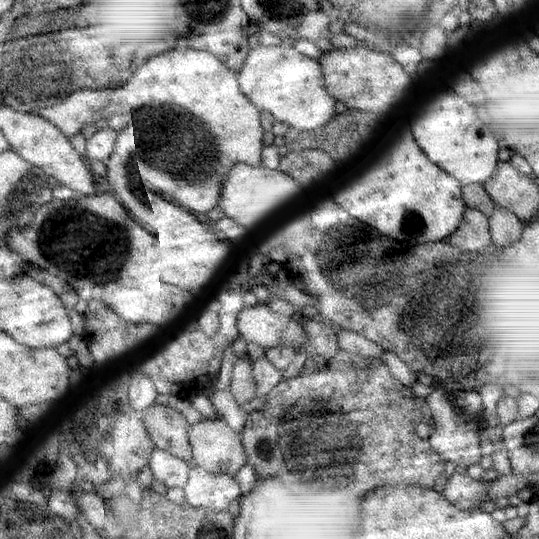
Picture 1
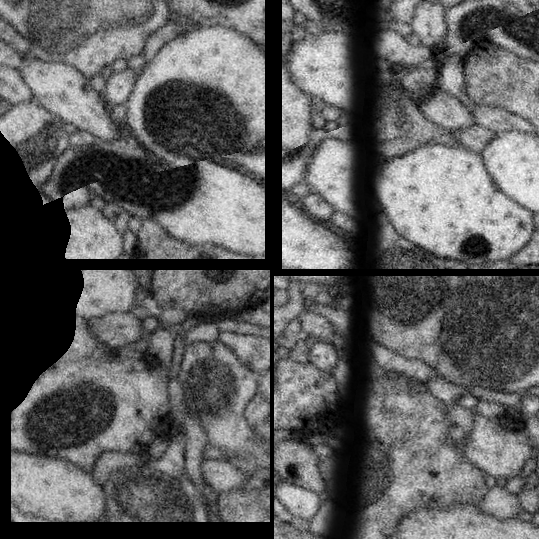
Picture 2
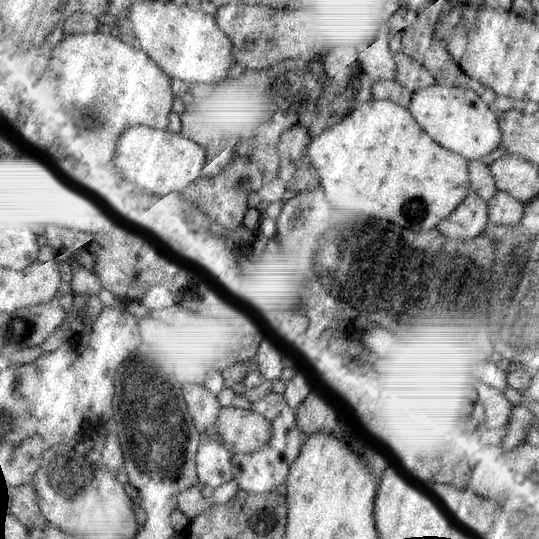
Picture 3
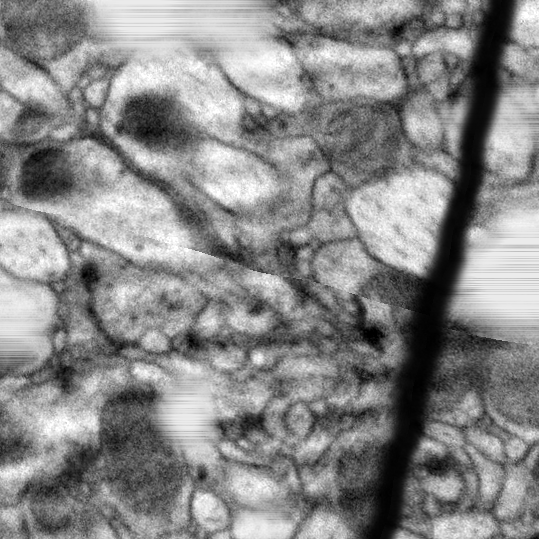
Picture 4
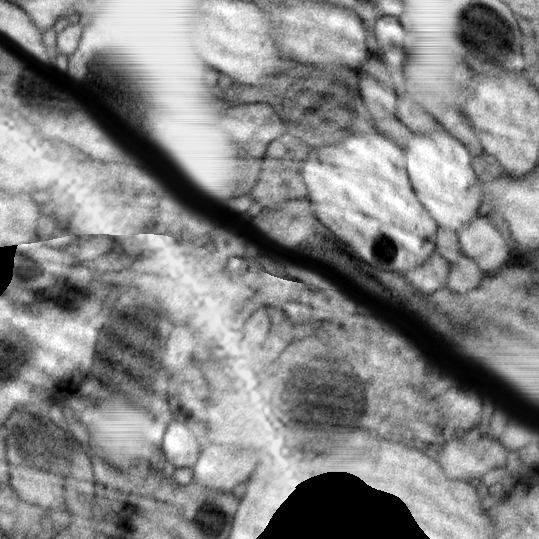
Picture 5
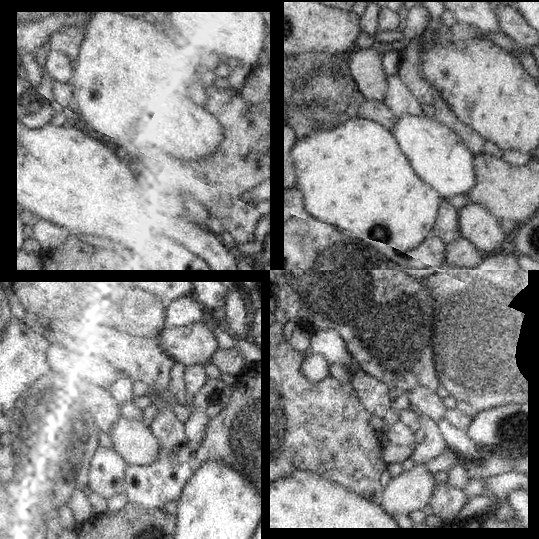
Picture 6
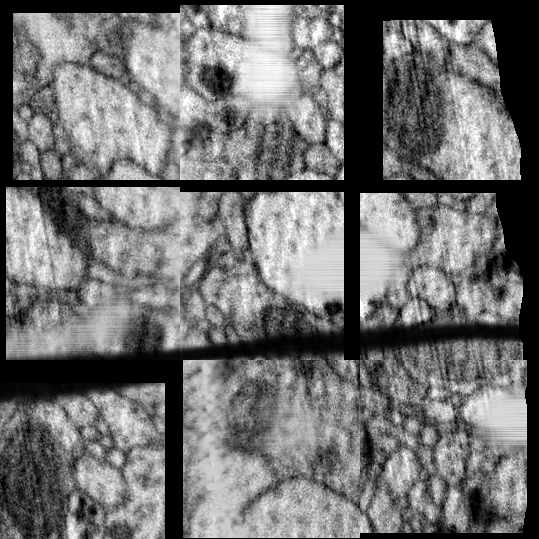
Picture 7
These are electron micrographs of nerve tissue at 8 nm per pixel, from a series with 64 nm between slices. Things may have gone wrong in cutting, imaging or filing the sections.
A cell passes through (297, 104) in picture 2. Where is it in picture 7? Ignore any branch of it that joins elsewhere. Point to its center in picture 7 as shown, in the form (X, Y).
(101, 120)

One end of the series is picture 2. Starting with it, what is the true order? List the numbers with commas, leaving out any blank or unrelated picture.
2, 1, 5, 4, 3, 6, 7

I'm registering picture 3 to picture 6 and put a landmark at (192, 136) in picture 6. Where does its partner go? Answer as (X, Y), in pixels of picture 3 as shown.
(170, 163)

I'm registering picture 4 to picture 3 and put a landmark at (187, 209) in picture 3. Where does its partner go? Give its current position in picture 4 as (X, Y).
(223, 236)

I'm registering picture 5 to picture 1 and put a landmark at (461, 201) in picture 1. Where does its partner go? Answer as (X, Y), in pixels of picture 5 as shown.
(434, 245)

